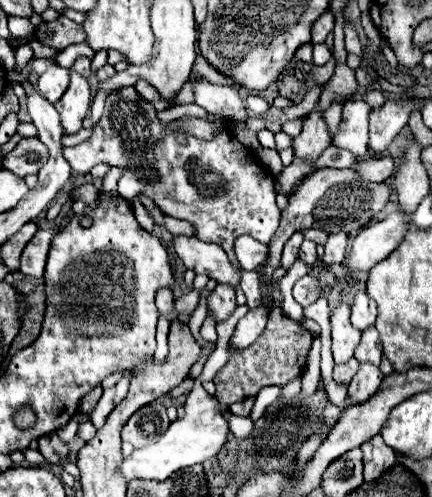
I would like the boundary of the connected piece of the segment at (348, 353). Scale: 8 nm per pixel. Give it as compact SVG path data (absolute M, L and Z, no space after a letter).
M340 303L332 311L332 353L334 353L334 363L346 363L352 359L356 345L360 343L360 333L352 329L350 323L350 305Z

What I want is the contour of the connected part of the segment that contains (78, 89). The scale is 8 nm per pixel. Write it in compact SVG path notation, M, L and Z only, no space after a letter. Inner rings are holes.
M72 73L72 83L68 91L62 95L58 103L54 103L56 111L60 113L60 125L64 133L72 135L82 129L82 121L90 109L90 87L84 77L78 77L78 73Z

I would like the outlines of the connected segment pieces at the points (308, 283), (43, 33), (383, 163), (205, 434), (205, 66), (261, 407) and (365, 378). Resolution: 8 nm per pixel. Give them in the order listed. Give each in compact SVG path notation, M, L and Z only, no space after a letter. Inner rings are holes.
M304 275L302 279L296 281L292 295L302 307L308 307L310 303L314 303L322 295L322 289L320 289L320 283L314 275Z
M60 15L56 21L50 21L50 23L36 27L36 37L40 43L56 47L56 49L64 49L72 43L86 41L86 33L84 33L82 25L70 21L64 15Z
M382 157L382 159L368 159L368 161L362 161L362 163L356 163L356 165L352 165L352 169L364 181L382 183L382 181L388 181L394 175L396 165L394 165L394 159Z
M196 383L192 387L192 391L188 393L184 409L186 409L186 415L176 419L174 423L170 423L168 431L162 435L160 441L156 441L144 449L134 449L132 455L124 459L124 463L120 465L120 473L128 481L132 481L132 479L164 481L178 469L190 467L194 463L204 463L206 459L214 457L226 445L228 435L230 435L230 425L224 417L224 407L200 383Z
M202 55L196 57L194 67L192 67L192 73L194 73L194 79L196 79L196 81L202 77L202 79L208 81L208 83L212 81L212 83L218 83L218 85L232 85L232 79L220 75L220 73L218 73Z
M267 386L262 388L257 394L249 419L253 422L257 421L266 412L266 409L278 400L280 392L281 387L279 386Z
M360 365L356 377L348 385L348 397L352 405L360 405L368 401L380 387L382 373L376 365Z

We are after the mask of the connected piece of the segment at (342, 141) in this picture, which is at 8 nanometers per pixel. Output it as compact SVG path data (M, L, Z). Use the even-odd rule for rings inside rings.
M352 99L344 103L344 117L340 123L340 131L334 137L336 147L348 149L356 153L356 157L366 157L368 153L368 117L372 107L362 99Z

